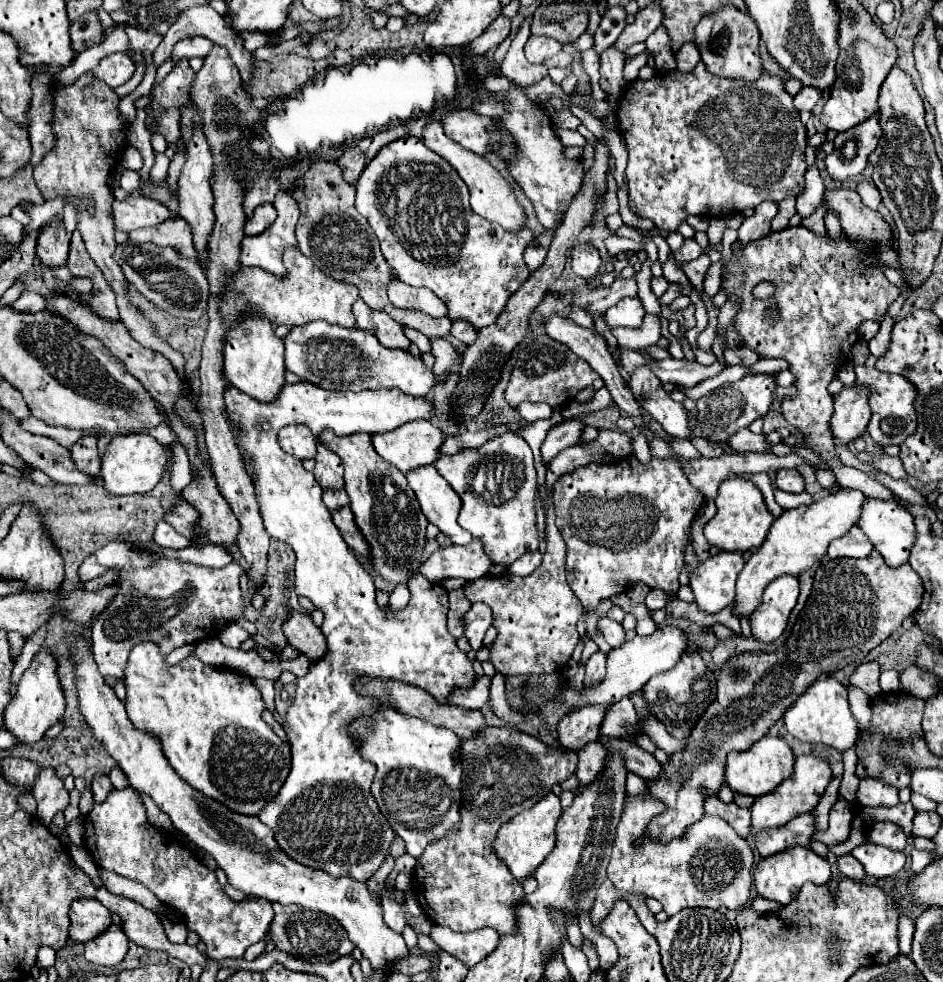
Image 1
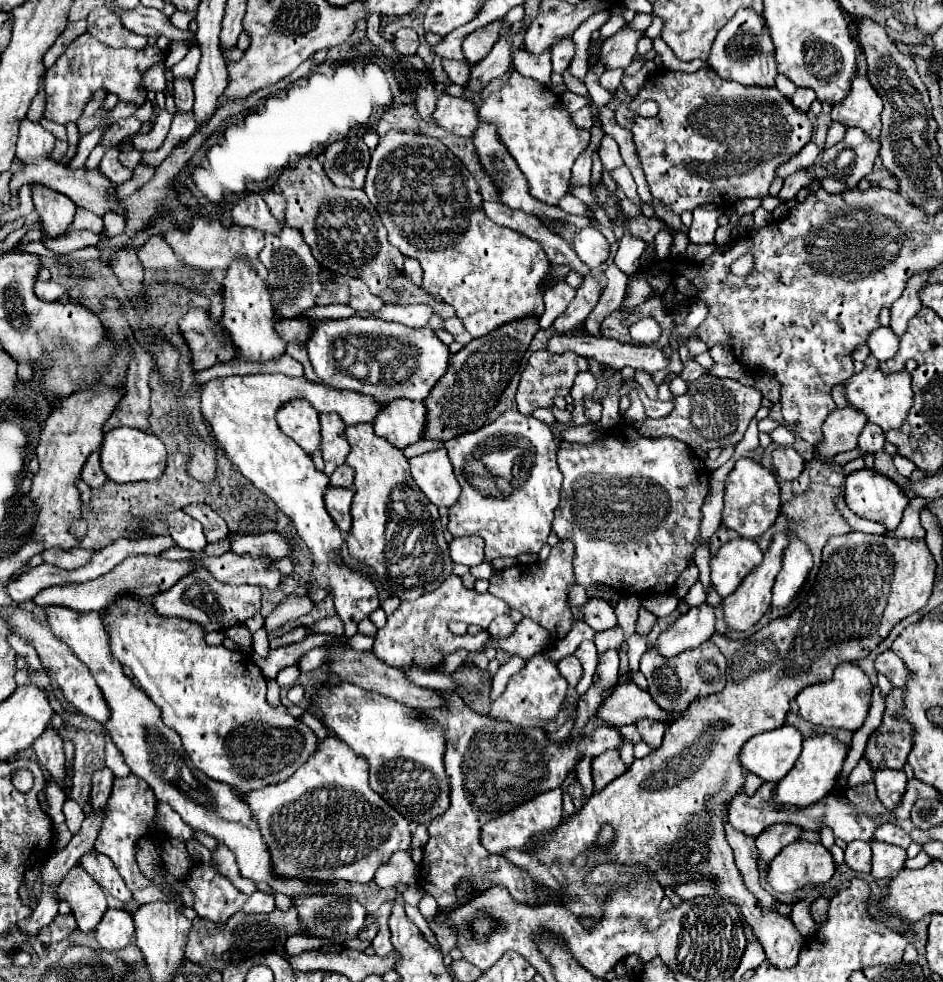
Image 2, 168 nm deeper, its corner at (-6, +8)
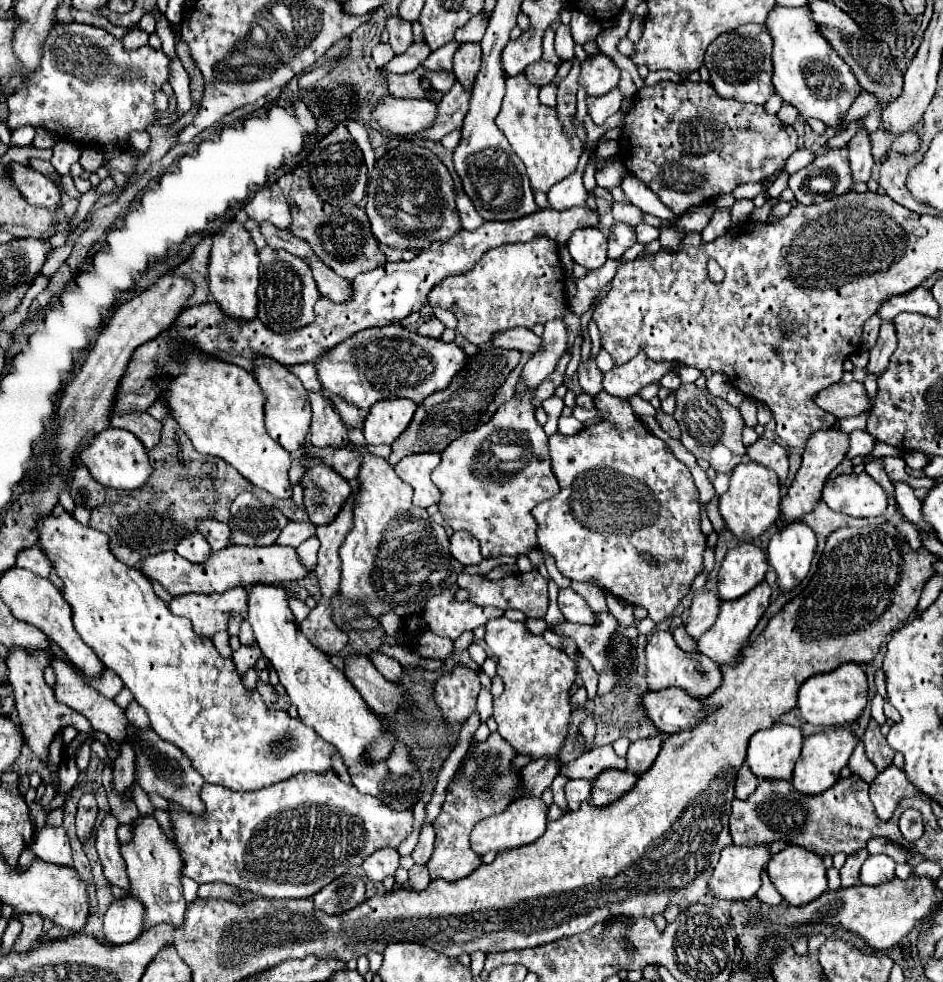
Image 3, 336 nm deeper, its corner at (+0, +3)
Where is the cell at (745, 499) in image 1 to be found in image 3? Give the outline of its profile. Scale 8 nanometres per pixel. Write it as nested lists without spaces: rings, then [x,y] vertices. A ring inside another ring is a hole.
[[[741,463],[731,473],[729,489],[719,497],[719,511],[725,519],[727,529],[739,539],[739,541],[751,541],[761,537],[779,517],[779,505],[781,505],[781,483],[773,471],[759,463]]]

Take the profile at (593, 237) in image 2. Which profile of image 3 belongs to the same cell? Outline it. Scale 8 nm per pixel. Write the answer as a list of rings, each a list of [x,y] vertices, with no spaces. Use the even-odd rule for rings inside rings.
[[[597,227],[577,229],[567,241],[567,249],[575,263],[585,269],[599,269],[607,261],[607,239]]]

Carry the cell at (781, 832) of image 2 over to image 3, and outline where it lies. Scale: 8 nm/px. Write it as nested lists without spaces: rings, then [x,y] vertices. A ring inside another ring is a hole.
[[[769,845],[753,847],[725,847],[721,859],[713,869],[709,887],[715,899],[749,899],[761,887],[761,871],[771,859]]]

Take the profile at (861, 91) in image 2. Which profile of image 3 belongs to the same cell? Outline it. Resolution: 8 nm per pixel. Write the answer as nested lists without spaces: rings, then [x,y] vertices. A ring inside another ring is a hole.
[[[859,127],[855,137],[849,141],[849,163],[851,163],[853,179],[867,183],[871,177],[871,169],[873,169],[875,161],[871,155],[869,131],[865,127]]]

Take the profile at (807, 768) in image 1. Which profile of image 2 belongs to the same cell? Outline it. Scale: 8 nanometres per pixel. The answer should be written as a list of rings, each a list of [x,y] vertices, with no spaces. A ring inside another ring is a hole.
[[[817,732],[811,738],[807,738],[803,742],[803,752],[799,760],[795,762],[791,772],[777,784],[773,800],[777,804],[793,804],[793,806],[807,806],[807,804],[821,800],[837,784],[847,750],[849,748],[829,732]]]

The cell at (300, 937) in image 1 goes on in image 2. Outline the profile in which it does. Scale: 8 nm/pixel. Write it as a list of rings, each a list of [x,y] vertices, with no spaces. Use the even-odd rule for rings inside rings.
[[[333,892],[333,894],[321,894],[321,896],[307,896],[307,898],[293,900],[293,904],[299,910],[301,922],[311,924],[311,936],[323,936],[323,938],[333,938],[333,940],[351,940],[365,926],[365,908],[351,894]]]

